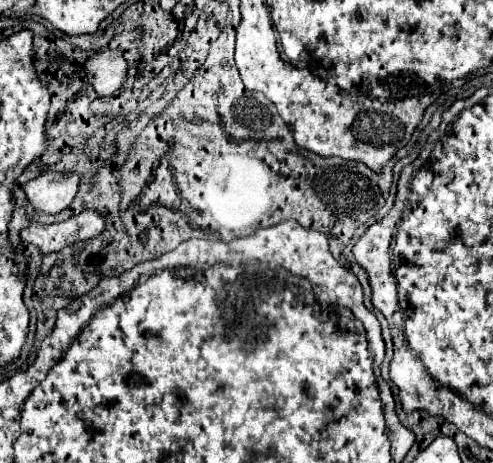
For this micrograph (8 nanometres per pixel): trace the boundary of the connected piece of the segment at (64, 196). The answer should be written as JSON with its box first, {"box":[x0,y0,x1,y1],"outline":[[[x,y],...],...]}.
{"box":[24,171,80,215],"outline":[[[50,171],[50,173],[42,173],[40,177],[28,181],[24,185],[24,191],[36,211],[54,215],[72,203],[74,195],[78,191],[78,185],[80,185],[78,173]]]}

